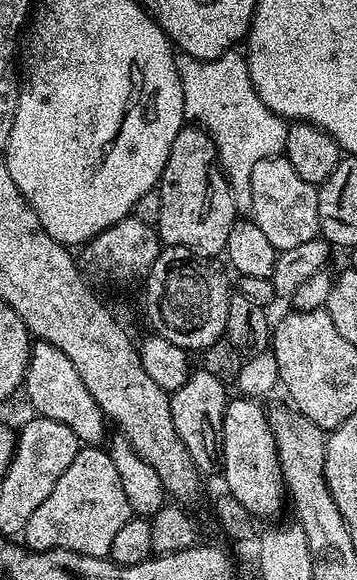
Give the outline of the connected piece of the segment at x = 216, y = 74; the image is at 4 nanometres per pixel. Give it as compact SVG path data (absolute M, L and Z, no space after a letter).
M240 50L227 51L217 59L196 59L190 55L177 55L177 72L183 85L183 105L186 120L208 131L217 150L217 159L221 162L221 169L225 172L225 180L233 194L233 200L238 212L245 213L252 205L251 173L254 166L263 158L280 156L285 150L286 120L276 115L255 93L255 85L251 85L249 64Z

